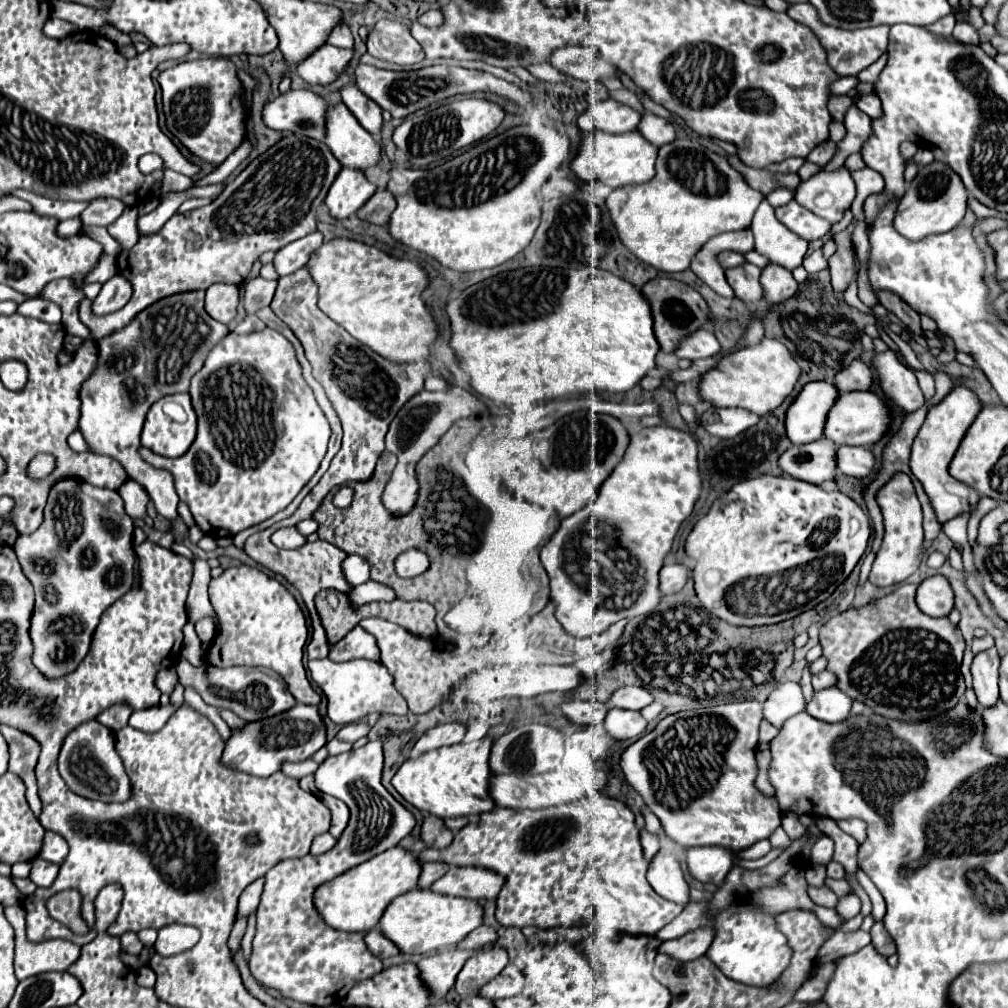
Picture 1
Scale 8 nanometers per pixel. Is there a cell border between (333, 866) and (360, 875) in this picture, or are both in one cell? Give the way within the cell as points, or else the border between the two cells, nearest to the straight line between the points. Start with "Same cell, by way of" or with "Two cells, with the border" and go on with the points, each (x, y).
Two cells, with the border (317, 889), (325, 884), (325, 882), (333, 881), (347, 872), (347, 870), (359, 866), (359, 864), (378, 854)

